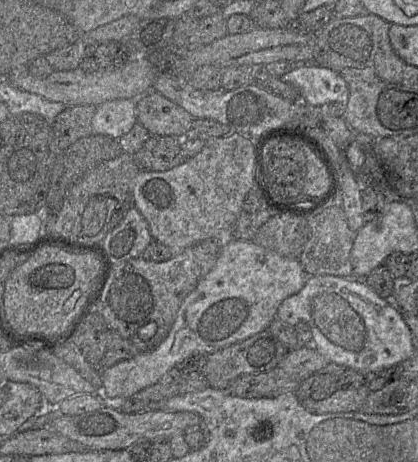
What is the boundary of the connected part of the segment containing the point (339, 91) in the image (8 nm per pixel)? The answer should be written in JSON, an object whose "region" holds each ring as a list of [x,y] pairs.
{"region":[[[315,63],[297,64],[282,81],[297,88],[301,100],[311,106],[322,106],[330,102],[347,104],[349,88],[337,72]]]}

